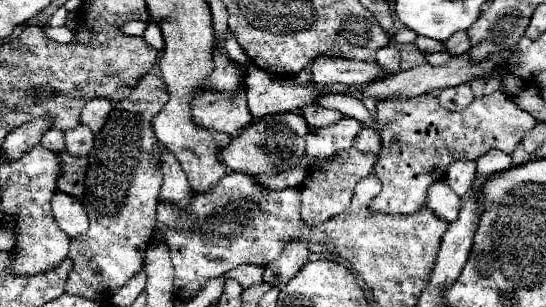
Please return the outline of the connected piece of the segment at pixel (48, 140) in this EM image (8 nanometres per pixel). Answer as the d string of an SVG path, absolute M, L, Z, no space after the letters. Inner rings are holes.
M54 128L46 130L40 144L42 144L44 148L48 148L48 150L60 154L60 152L64 150L64 132L58 132L58 130L54 130Z

